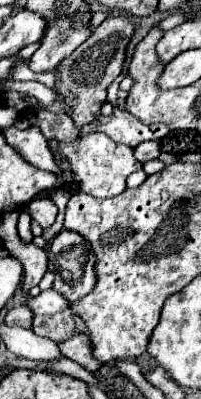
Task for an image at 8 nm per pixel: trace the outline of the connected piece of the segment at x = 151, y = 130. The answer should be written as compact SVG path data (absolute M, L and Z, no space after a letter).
M115 109L113 117L109 123L101 125L101 131L105 135L109 135L115 143L123 143L129 147L137 147L143 141L159 141L169 133L169 127L163 123L155 123L155 125L145 125L141 121L137 121L131 113L127 113L125 109Z

